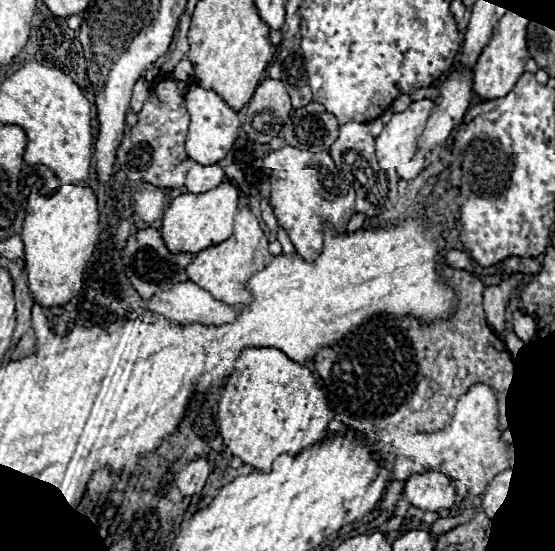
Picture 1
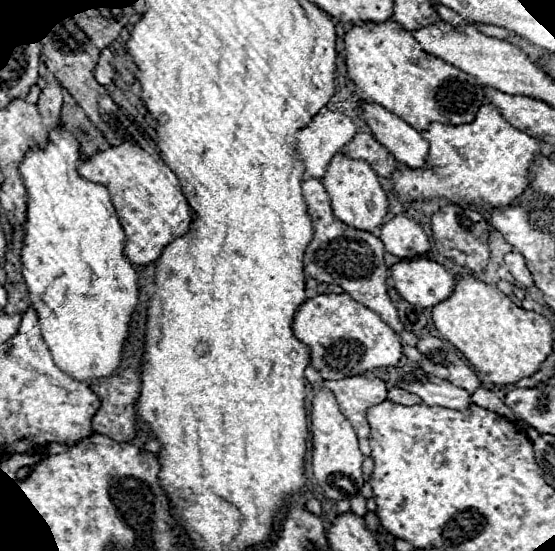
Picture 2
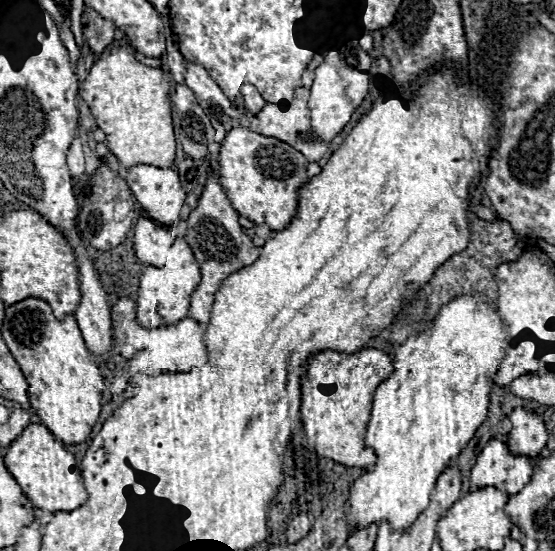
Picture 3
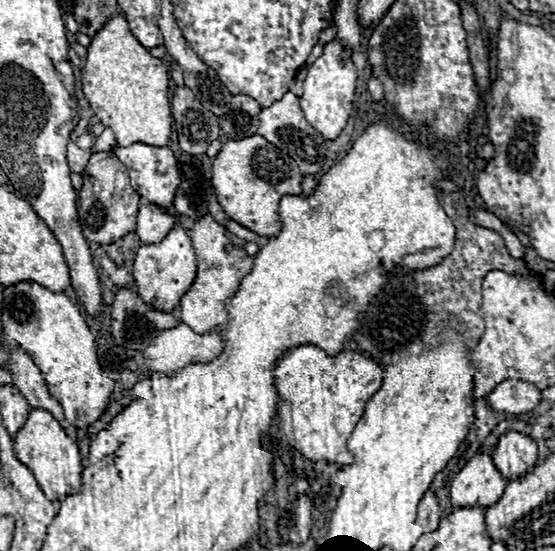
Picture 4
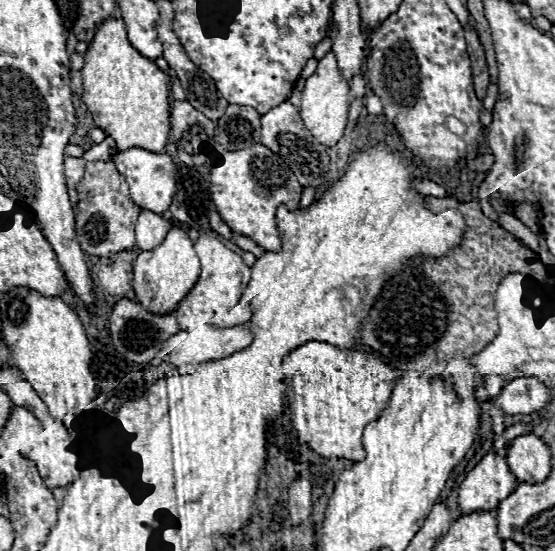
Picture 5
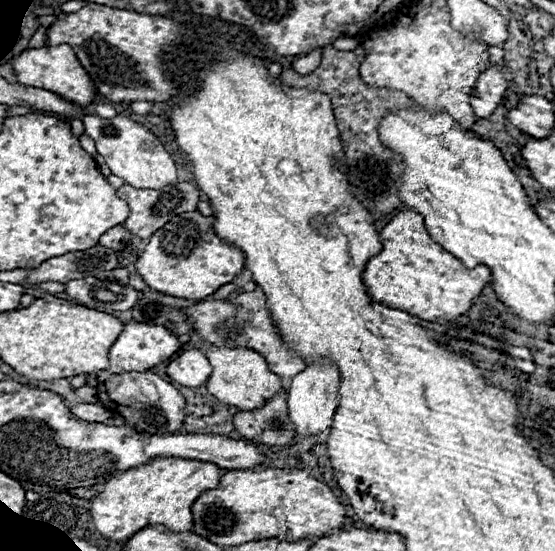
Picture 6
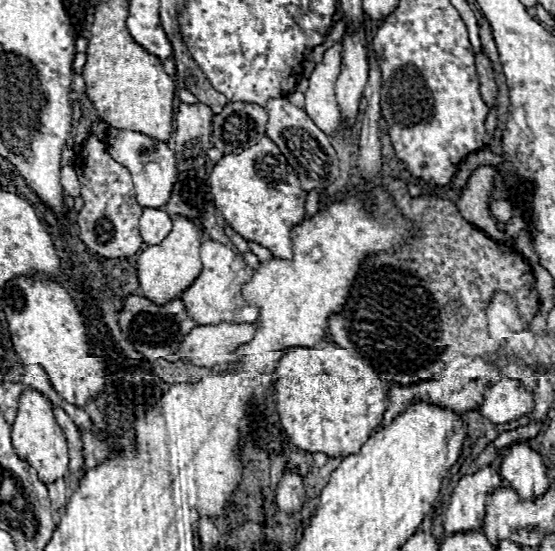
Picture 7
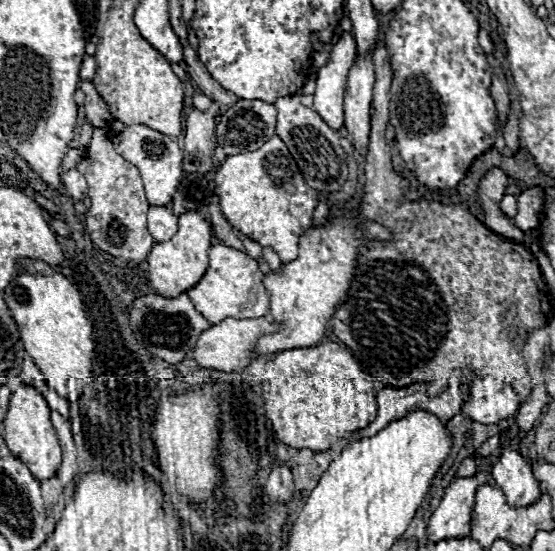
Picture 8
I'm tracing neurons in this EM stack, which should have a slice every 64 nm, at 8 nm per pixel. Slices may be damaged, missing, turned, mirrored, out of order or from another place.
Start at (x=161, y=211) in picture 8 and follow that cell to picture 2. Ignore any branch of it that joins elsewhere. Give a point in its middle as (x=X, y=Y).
(x=399, y=237)

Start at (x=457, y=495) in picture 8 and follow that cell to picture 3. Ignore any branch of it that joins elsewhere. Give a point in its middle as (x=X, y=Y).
(x=496, y=468)

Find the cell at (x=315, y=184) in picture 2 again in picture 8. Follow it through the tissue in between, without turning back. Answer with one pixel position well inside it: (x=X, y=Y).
(x=232, y=287)

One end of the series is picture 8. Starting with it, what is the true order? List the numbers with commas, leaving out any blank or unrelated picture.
8, 7, 1, 5, 4, 6, 3, 2

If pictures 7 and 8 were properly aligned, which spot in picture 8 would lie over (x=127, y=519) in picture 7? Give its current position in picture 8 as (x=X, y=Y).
(x=120, y=520)

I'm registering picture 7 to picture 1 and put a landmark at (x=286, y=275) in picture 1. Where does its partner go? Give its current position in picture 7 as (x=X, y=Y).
(x=271, y=276)

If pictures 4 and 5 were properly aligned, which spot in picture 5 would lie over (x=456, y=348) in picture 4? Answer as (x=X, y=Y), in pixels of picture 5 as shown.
(x=471, y=347)

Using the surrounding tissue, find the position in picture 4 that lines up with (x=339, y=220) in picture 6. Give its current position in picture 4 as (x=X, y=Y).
(x=346, y=307)

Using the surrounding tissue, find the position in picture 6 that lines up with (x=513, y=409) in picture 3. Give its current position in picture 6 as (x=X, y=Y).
(x=499, y=116)

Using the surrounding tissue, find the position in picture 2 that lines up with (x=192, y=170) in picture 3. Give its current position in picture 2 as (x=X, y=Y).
(x=412, y=321)

